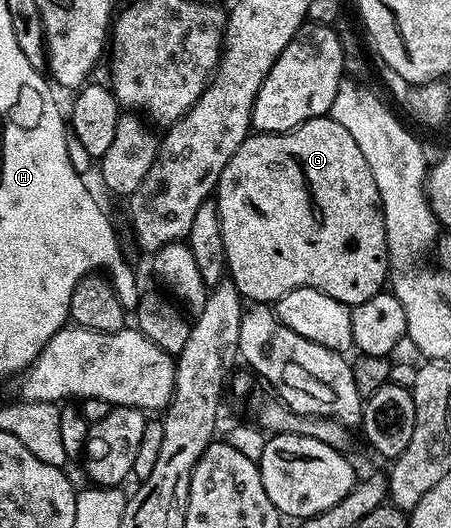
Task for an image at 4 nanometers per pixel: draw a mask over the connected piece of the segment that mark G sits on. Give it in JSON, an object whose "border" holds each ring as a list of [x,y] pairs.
{"border":[[[332,117],[312,119],[306,123],[300,123],[290,131],[279,133],[250,133],[235,149],[231,161],[223,165],[223,173],[217,182],[215,202],[219,209],[219,225],[223,229],[223,253],[227,253],[228,278],[232,279],[235,289],[241,295],[242,300],[253,305],[273,305],[278,299],[282,299],[291,289],[310,287],[327,293],[327,297],[335,297],[335,301],[345,303],[350,309],[359,306],[367,297],[375,297],[386,286],[390,278],[389,250],[385,240],[385,218],[381,212],[381,198],[379,189],[375,185],[375,177],[371,177],[371,165],[367,165],[367,157],[363,157],[359,145],[355,145],[355,137],[339,125]]]}

